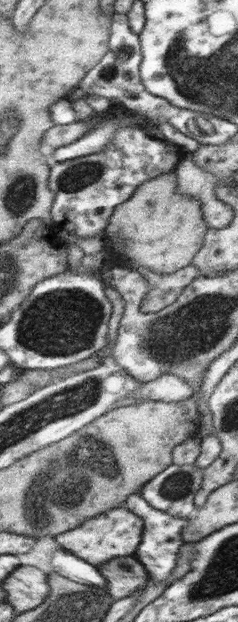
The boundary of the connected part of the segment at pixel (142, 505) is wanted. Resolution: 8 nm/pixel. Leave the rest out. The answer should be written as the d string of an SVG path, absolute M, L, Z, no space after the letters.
M142 492L135 493L130 497L126 503L126 507L130 511L137 512L141 515L146 522L145 535L142 540L140 549L136 554L138 560L145 564L146 569L152 580L148 583L148 587L153 587L157 582L165 581L172 575L172 571L178 567L178 559L180 559L180 553L182 553L182 547L186 545L184 531L188 529L192 517L189 519L182 519L181 516L170 515L167 511L162 511L149 502Z

